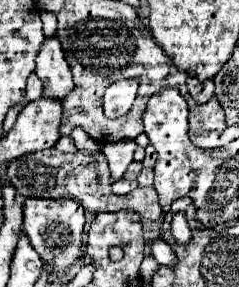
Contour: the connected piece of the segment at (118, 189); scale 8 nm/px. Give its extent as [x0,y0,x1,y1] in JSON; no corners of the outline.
[111,179,138,195]

